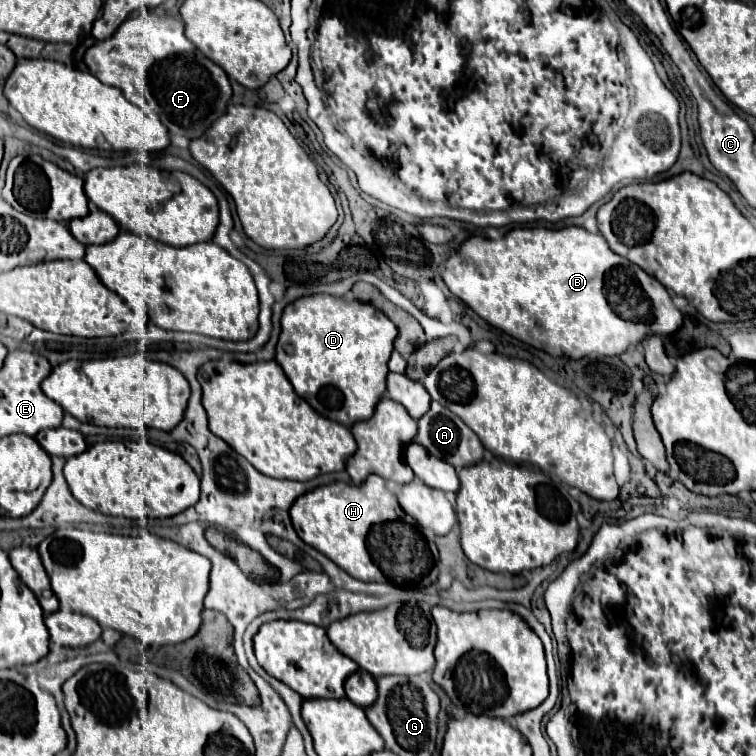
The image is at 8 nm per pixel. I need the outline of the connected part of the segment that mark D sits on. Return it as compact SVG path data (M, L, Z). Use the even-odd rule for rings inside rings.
M308 295L284 309L276 361L294 391L320 415L352 427L372 417L376 403L386 391L388 359L396 335L396 325L370 303L344 301L332 295ZM284 345L292 345L294 353L288 355Z

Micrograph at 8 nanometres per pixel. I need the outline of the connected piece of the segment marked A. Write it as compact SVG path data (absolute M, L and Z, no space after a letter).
M432 401L430 411L422 419L418 419L416 441L420 445L424 445L428 449L428 453L432 453L434 457L450 463L456 471L470 467L470 465L476 465L484 459L484 447L482 447L478 435L474 435L460 417L456 417L450 409L446 409L438 401Z

